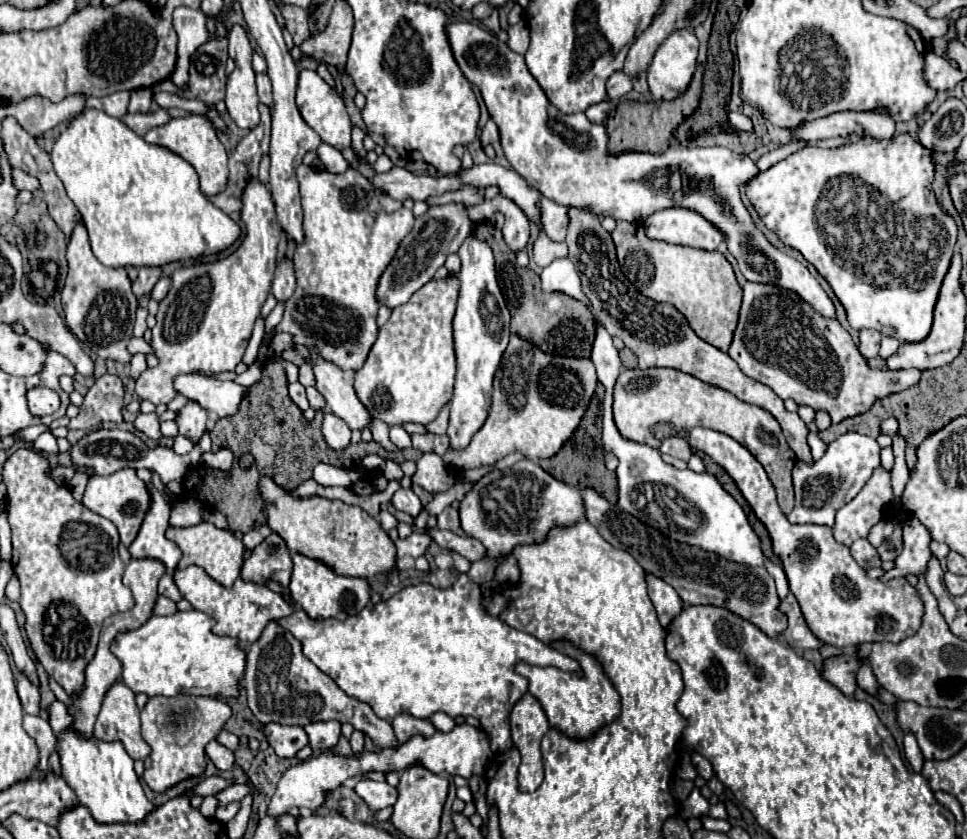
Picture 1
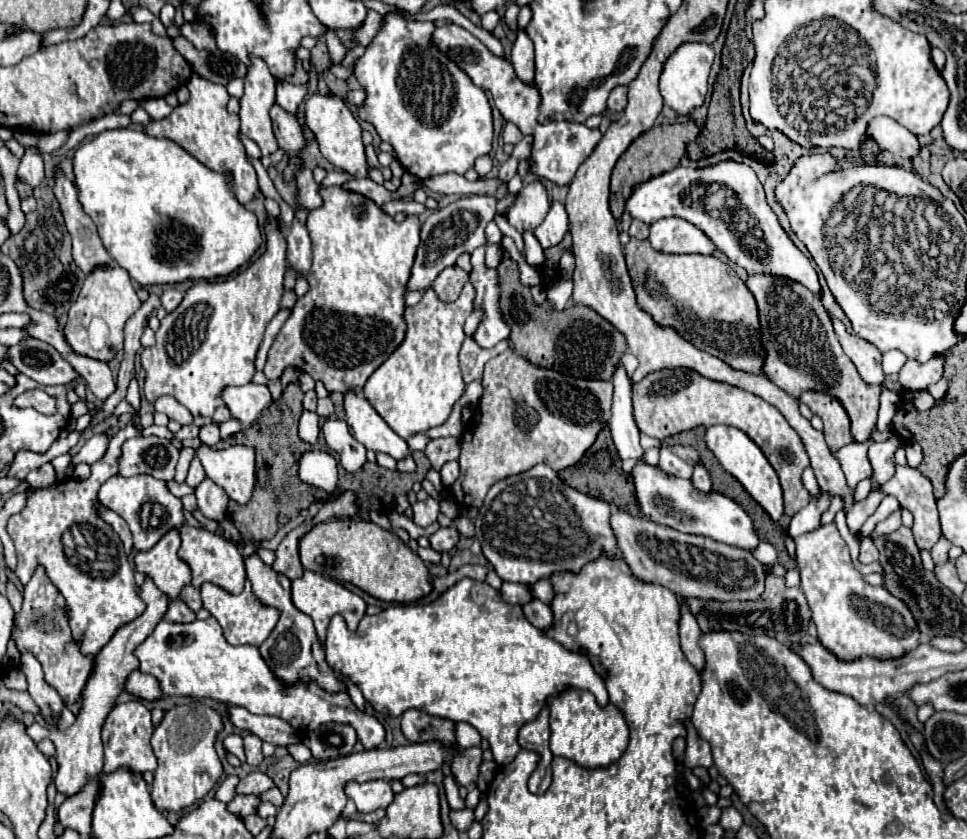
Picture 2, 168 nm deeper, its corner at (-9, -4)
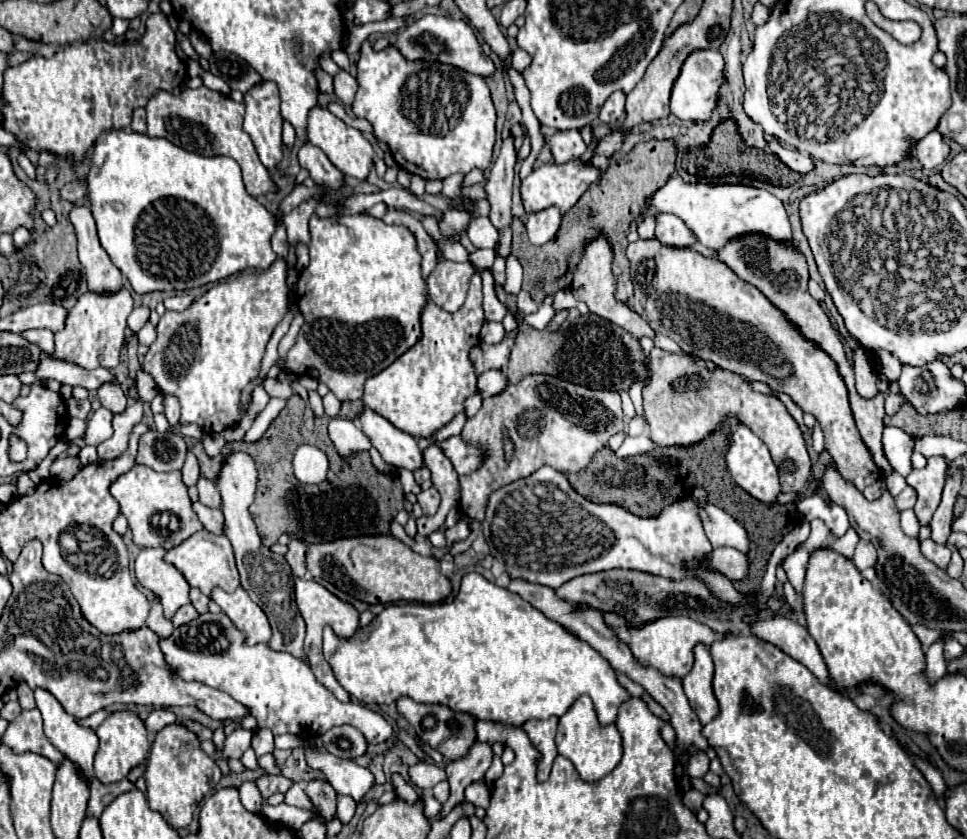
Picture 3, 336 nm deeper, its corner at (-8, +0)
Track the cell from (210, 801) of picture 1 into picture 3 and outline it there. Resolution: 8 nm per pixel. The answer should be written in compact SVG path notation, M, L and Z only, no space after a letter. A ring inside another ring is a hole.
M245 781L241 787L239 787L239 799L243 803L243 807L251 813L261 813L261 793L259 789L251 783L251 781Z

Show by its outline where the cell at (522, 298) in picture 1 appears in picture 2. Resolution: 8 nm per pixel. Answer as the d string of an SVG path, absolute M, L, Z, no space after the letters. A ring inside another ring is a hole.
M504 253L498 267L498 285L500 285L500 313L510 325L510 341L514 353L528 359L532 365L564 371L564 375L612 381L614 369L618 369L622 355L626 353L626 337L616 331L606 319L596 311L584 305L576 305L568 311L554 313L546 301L542 307L536 307L530 295L530 287L524 287L518 279L518 267Z

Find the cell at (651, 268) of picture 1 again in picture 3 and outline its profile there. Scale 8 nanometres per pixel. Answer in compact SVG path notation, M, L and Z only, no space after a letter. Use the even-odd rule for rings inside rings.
M639 239L635 243L629 243L627 257L631 261L631 277L635 287L633 309L645 321L649 321L649 325L657 333L671 337L687 353L715 361L721 369L743 375L745 379L763 381L771 389L787 393L805 413L811 413L819 421L825 433L825 449L833 457L837 469L841 469L843 477L849 477L849 481L853 481L861 491L875 479L879 479L881 471L873 463L873 457L865 449L865 443L861 441L861 435L855 427L847 399L847 387L837 373L837 365L833 365L833 359L827 353L821 353L821 349L813 349L809 341L801 341L801 337L797 337L797 333L789 329L785 317L781 317L781 313L773 309L773 305L757 287L739 279L719 259L705 257L693 249L669 249L663 247L657 239Z

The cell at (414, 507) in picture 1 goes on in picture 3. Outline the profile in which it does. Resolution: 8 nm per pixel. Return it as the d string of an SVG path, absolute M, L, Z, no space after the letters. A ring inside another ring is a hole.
M429 487L429 489L425 489L425 491L421 491L421 493L417 495L417 501L421 503L425 515L435 515L441 497L439 497L439 493L437 493L435 487Z

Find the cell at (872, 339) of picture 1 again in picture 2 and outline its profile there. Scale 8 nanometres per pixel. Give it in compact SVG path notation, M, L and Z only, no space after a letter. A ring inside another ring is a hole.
M830 315L830 319L832 319L834 331L838 335L838 341L840 341L844 353L856 365L862 381L868 383L868 385L882 385L884 383L884 373L882 373L882 365L880 365L882 353L872 343L868 343L866 339L862 339L858 335L850 335L846 331L844 323L838 321L836 317Z

